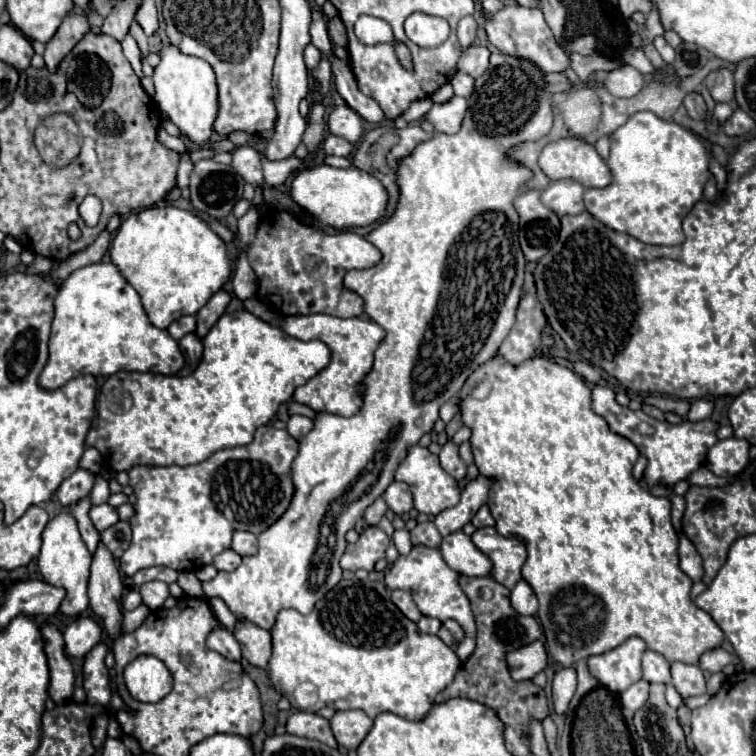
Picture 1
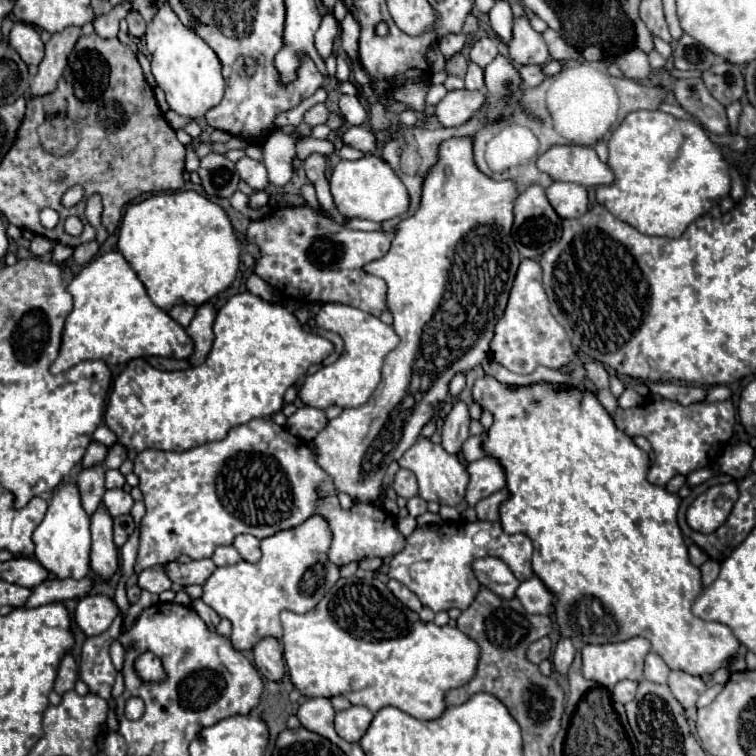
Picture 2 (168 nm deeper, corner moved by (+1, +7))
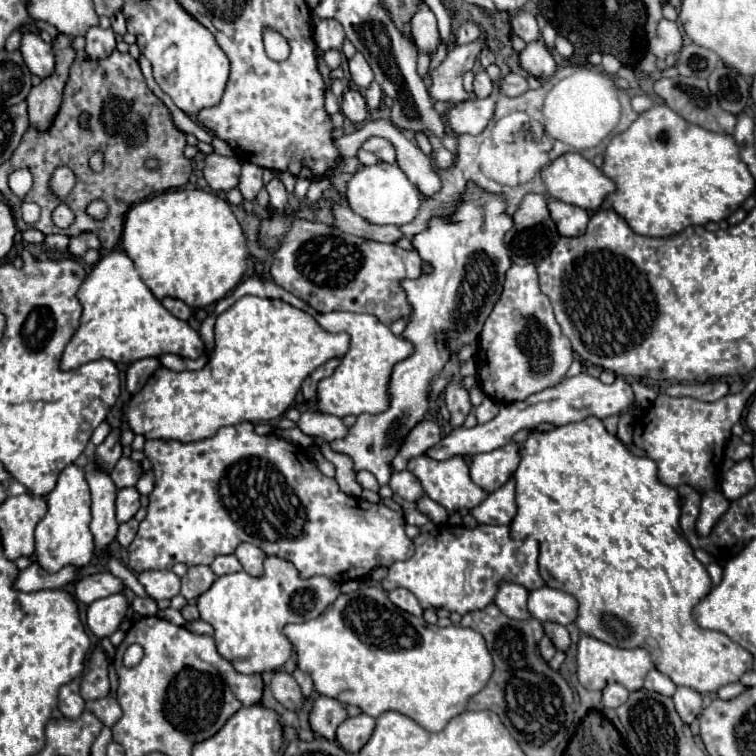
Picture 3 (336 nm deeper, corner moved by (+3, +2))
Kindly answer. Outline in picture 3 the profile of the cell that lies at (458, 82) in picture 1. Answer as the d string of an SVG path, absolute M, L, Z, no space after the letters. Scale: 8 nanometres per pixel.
M479 72L479 74L475 74L473 92L477 94L477 98L487 98L487 96L493 92L493 82L491 82L491 78L489 78L487 72Z

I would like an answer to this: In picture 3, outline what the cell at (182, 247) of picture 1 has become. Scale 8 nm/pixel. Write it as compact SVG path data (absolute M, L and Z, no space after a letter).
M169 190L135 204L125 220L123 248L155 298L179 298L191 308L225 298L247 270L247 244L229 206L205 190Z

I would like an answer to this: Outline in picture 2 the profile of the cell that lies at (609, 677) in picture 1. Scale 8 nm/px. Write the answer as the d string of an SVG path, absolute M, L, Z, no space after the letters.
M633 637L621 643L585 645L583 675L599 685L613 689L623 679L643 679L643 659L651 651L645 637Z

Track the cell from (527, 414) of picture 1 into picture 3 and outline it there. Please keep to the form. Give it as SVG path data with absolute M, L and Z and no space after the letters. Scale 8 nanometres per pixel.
M585 418L583 422L565 424L565 426L551 430L551 432L531 432L531 436L525 440L525 448L521 450L521 462L519 462L519 468L515 474L515 484L517 484L515 486L517 516L511 522L511 536L517 540L521 540L521 538L539 540L539 544L541 544L539 572L549 588L567 592L577 598L579 616L577 616L575 624L579 626L581 632L585 632L597 640L603 640L611 646L617 646L617 648L645 648L651 654L651 660L659 672L669 676L677 686L693 688L699 694L711 694L711 692L717 692L725 684L739 682L739 678L753 668L753 654L749 650L745 650L743 646L739 646L737 642L733 642L729 636L725 636L721 632L713 632L713 630L705 630L705 628L697 626L691 616L693 606L709 594L711 578L707 574L707 568L695 558L693 548L689 546L689 542L685 540L685 536L681 532L679 516L677 516L677 498L679 498L677 490L659 482L655 462L645 456L633 456L617 436L611 436L605 430L605 426L599 418Z

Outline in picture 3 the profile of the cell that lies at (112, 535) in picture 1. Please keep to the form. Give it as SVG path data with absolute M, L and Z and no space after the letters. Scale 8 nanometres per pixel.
M135 518L129 520L129 522L125 522L125 524L119 524L117 540L119 540L119 544L121 544L123 548L127 548L127 546L133 542L133 538L135 538L135 534L137 534L137 526L139 526L139 522L137 522Z

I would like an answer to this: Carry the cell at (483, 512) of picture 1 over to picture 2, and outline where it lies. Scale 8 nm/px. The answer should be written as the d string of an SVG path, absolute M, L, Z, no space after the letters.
M501 489L485 499L481 499L477 505L475 505L475 511L477 511L477 517L483 519L483 521L499 521L499 505L501 501L507 499L507 489Z

